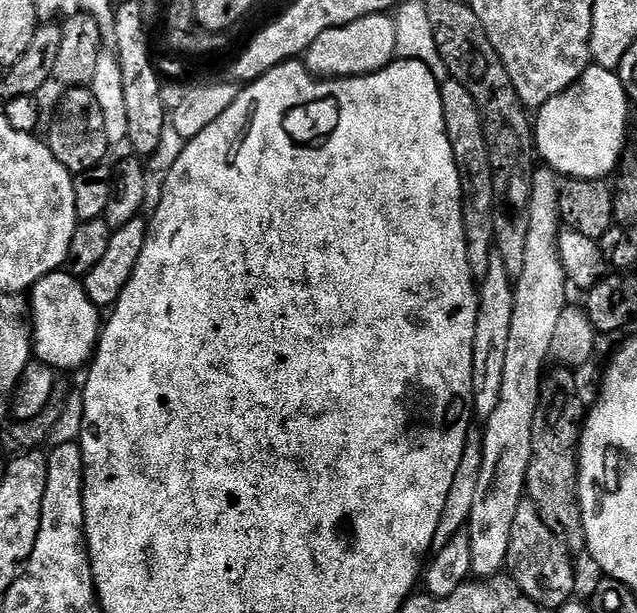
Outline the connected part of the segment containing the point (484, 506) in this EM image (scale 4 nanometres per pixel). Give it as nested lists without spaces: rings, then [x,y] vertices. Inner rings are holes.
[[[538,167],[533,173],[532,194],[528,208],[528,228],[527,228],[527,257],[523,272],[515,280],[515,312],[511,316],[511,337],[507,339],[507,368],[503,368],[503,392],[499,404],[495,404],[495,412],[491,412],[489,419],[484,421],[482,438],[482,467],[479,473],[479,486],[476,489],[475,504],[472,505],[469,522],[467,525],[467,533],[469,535],[469,544],[471,546],[471,570],[478,579],[484,580],[494,578],[495,575],[502,573],[506,569],[505,561],[507,560],[507,548],[511,544],[511,524],[515,524],[515,511],[519,508],[521,499],[526,497],[525,481],[527,480],[527,464],[531,464],[531,428],[535,424],[535,408],[539,408],[539,400],[541,399],[541,383],[543,375],[546,373],[547,367],[545,362],[550,359],[551,340],[554,339],[554,329],[557,327],[559,316],[567,306],[565,300],[565,286],[567,287],[567,279],[563,272],[563,264],[559,256],[559,248],[557,247],[557,235],[561,230],[560,214],[558,210],[558,192],[560,190],[559,178],[556,171],[550,167]]]

